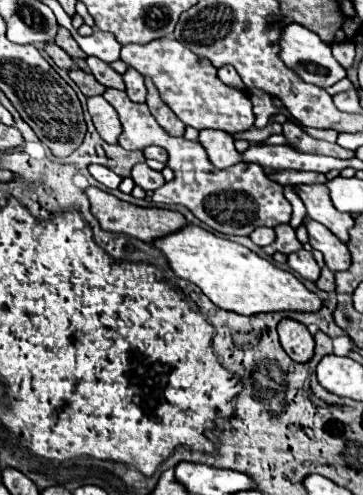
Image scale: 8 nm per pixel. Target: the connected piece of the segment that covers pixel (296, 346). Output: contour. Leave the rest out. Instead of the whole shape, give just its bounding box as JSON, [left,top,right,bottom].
[278,317,314,363]

